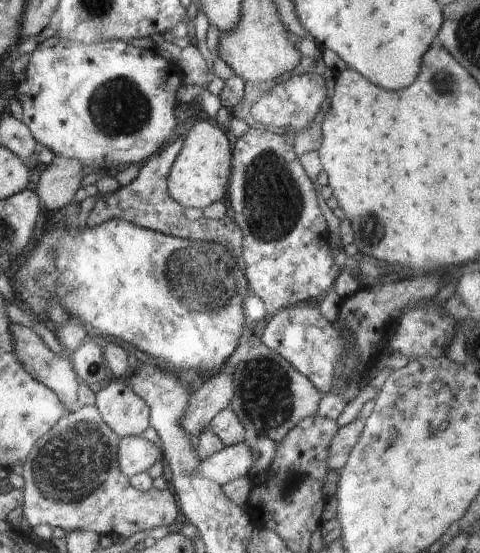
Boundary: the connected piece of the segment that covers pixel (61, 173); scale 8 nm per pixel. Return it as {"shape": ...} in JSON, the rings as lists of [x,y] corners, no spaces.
{"shape":[[[56,155],[50,164],[35,170],[31,187],[35,189],[42,205],[49,210],[59,210],[71,204],[75,192],[81,188],[86,164],[77,158]]]}

